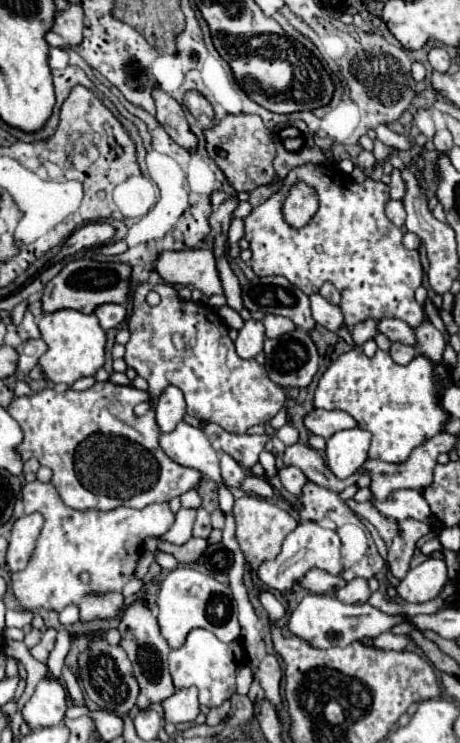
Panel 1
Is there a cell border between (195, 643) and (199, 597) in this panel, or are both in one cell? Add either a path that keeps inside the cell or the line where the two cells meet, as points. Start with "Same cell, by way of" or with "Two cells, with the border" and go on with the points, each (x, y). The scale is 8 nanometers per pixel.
Two cells, with the border (171, 649), (183, 646), (188, 634), (196, 628), (203, 628), (213, 632), (216, 638), (225, 643), (240, 640)

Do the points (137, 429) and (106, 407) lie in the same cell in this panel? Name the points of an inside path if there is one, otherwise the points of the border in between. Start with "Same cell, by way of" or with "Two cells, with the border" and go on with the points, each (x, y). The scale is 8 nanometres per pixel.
Same cell, by way of (123, 416)

